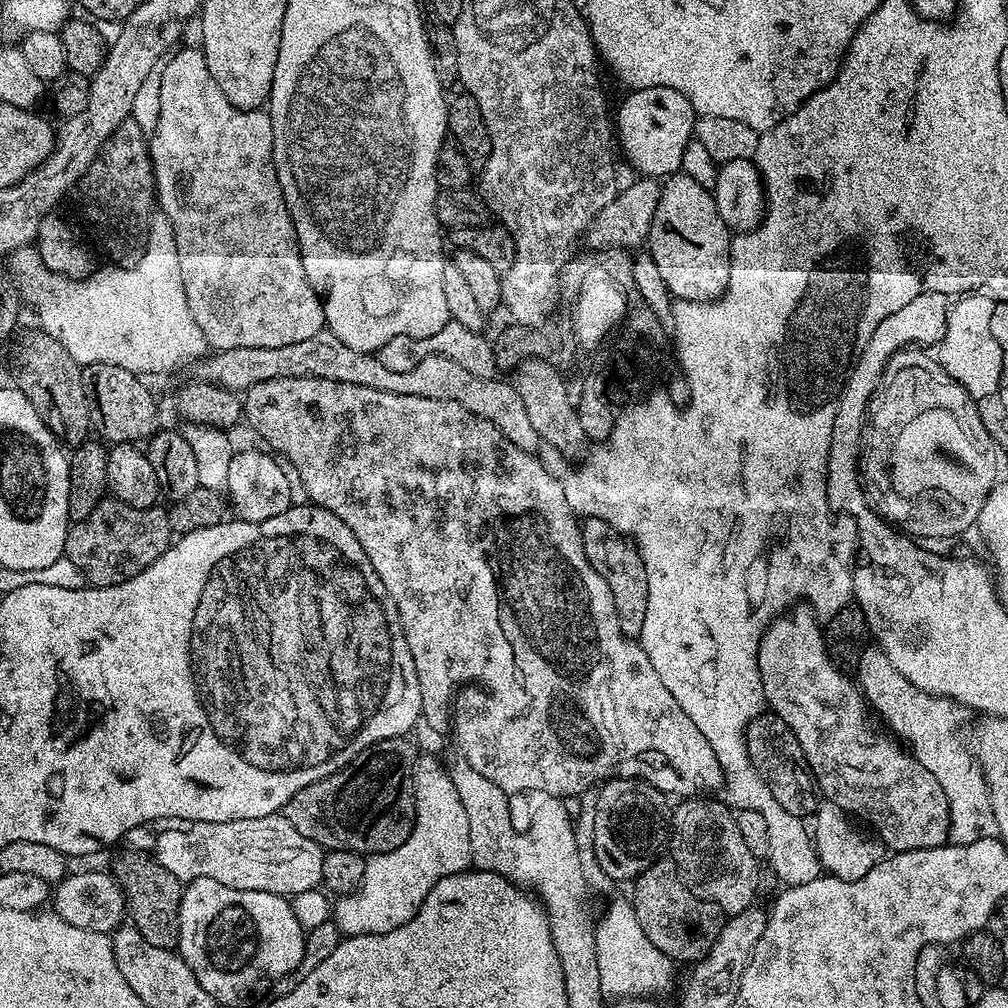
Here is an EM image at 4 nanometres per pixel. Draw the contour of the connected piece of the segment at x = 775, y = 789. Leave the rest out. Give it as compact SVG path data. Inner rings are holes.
M761 714L749 722L744 737L748 743L748 756L756 767L756 773L763 778L766 786L770 786L770 794L778 798L782 810L792 816L811 817L818 807L818 789L802 754L802 746L798 746L798 738L794 738L794 730L790 730L790 726L782 722L782 718Z

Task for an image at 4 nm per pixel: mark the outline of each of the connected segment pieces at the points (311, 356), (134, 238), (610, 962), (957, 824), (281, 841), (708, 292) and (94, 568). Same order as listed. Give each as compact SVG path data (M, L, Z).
M327 330L314 334L314 338L305 338L303 342L294 342L294 346L242 346L238 350L226 350L216 352L207 358L201 359L195 365L196 376L207 380L210 384L220 384L237 394L247 392L250 386L258 386L258 382L270 382L270 378L326 378L334 382L354 382L354 386L370 386L370 390L386 390L386 394L414 394L418 398L438 398L439 400L453 400L472 414L478 414L478 418L486 418L498 429L504 437L514 446L530 453L541 447L542 441L534 426L530 422L530 414L526 414L526 405L522 402L522 394L518 394L515 383L508 384L504 378L478 378L478 374L470 374L466 366L454 362L445 356L427 356L414 366L414 370L389 370L382 366L379 355L371 352L359 352L350 350L346 342L342 342L335 334Z
M131 118L122 122L110 138L98 150L94 162L86 170L86 174L80 177L78 193L80 192L80 212L88 223L90 231L96 235L100 248L109 256L111 263L117 268L135 268L136 263L146 254L148 249L148 235L150 234L150 222L158 208L156 198L156 179L152 173L152 153L146 134Z
M616 898L612 909L595 925L596 930L596 970L595 979L600 979L599 991L605 997L655 997L655 992L664 992L672 984L674 962L650 938L636 917L631 903Z
M878 646L862 650L854 679L860 693L864 695L867 707L874 712L876 710L893 728L891 731L903 741L913 758L926 766L934 778L938 778L938 786L942 786L942 794L946 794L950 810L949 841L953 844L969 844L987 836L995 837L994 810L990 806L984 775L966 743L965 733L960 733L964 728L965 709L945 696L918 690L910 678L898 674L894 662L890 662L890 658L886 658Z
M282 814L266 818L238 818L230 822L194 823L189 831L166 830L159 833L154 845L156 861L166 866L166 870L170 870L170 874L181 882L214 878L214 882L222 882L222 886L230 886L234 890L258 890L285 898L321 887L324 854L325 849L298 834L298 830L294 830L294 826L290 826Z
M681 171L673 172L661 183L658 210L654 210L654 222L650 222L646 249L652 255L651 267L662 274L662 282L666 282L676 300L706 302L723 296L730 282L732 238L710 189L698 186L694 178Z
M105 498L98 502L98 506L94 506L94 510L90 510L90 514L86 514L86 518L82 518L82 522L69 527L64 543L64 555L74 562L89 585L101 588L121 584L134 578L134 574L142 574L146 566L150 566L172 545L173 539L174 533L168 521L168 513L163 507L135 508L126 506L126 502L121 500Z

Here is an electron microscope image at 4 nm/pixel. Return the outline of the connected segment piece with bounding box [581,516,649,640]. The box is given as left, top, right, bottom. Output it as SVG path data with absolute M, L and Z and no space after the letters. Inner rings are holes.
M593 516L585 517L581 523L581 532L583 549L586 550L591 566L606 580L614 597L614 608L618 613L620 633L628 639L638 640L646 620L646 607L649 602L649 583L640 552L631 540L613 530L602 519Z

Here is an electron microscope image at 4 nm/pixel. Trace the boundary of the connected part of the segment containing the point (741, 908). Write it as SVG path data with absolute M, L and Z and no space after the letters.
M684 798L677 803L680 805L676 809L671 809L670 858L678 866L681 878L692 889L694 895L700 897L701 901L719 908L721 913L733 917L753 907L758 857L750 854L750 850L746 850L746 842L742 842L742 834L738 834L733 809L723 799L722 801L712 799L716 798Z

